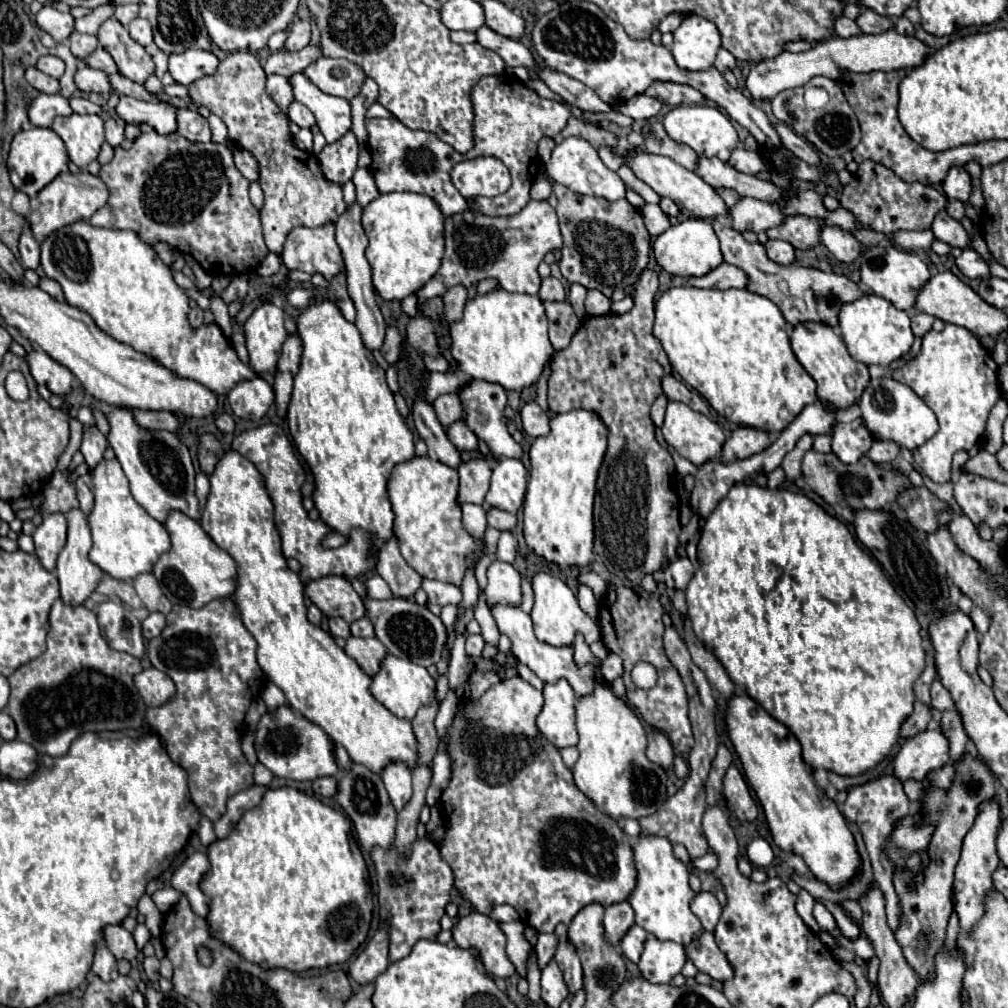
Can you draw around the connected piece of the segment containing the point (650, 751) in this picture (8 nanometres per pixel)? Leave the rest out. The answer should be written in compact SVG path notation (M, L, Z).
M649 729L647 731L647 757L655 763L659 763L663 769L673 765L673 747L667 739L665 733L661 733L659 729Z

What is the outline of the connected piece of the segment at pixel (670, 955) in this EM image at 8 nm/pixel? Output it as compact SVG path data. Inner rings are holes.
M653 935L647 937L639 959L641 975L651 983L669 983L673 975L681 973L685 965L685 949L675 941L661 941Z

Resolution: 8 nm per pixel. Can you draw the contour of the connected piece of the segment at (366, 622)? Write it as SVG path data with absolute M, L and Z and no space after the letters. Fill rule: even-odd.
M363 617L359 621L353 621L351 623L351 633L355 637L373 637L375 635L375 629L371 625L371 619L369 617Z

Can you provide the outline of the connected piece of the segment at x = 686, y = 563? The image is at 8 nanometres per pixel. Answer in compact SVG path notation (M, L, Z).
M679 557L677 561L673 561L667 567L667 571L669 571L671 579L673 579L673 587L685 591L689 581L691 581L691 577L693 577L693 565L691 565L691 561L687 557Z

